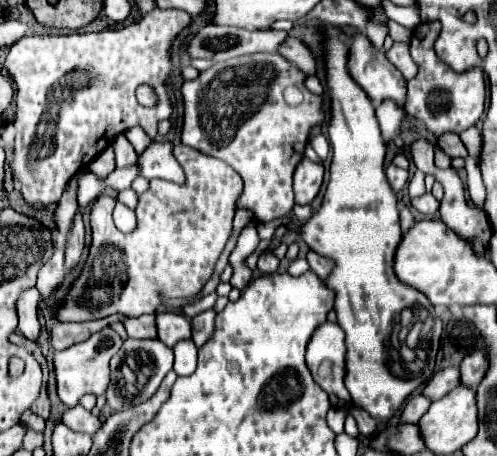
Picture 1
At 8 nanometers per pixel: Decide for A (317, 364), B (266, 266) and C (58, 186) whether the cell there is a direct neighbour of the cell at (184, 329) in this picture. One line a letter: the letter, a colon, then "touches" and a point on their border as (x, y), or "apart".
A: apart
B: apart
C: apart

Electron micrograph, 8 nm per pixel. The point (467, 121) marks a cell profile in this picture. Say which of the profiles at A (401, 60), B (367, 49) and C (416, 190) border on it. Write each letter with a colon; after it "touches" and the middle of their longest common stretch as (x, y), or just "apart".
A: touches (415, 66)
B: touches (405, 93)
C: apart

